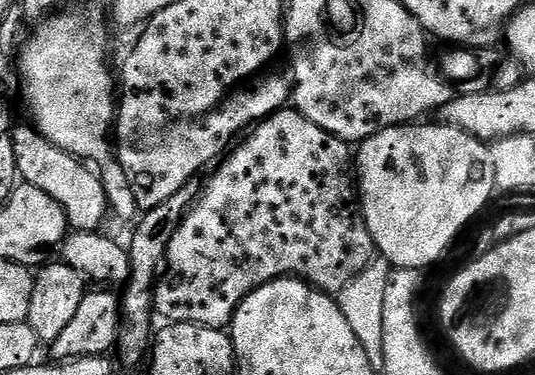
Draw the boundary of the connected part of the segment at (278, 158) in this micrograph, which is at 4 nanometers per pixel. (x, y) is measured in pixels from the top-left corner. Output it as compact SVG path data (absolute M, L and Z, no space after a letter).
M283 107L271 117L267 117L265 121L258 122L253 126L250 135L251 137L238 150L235 148L217 166L219 169L214 178L207 183L206 189L204 185L198 200L191 205L190 212L182 218L176 235L172 235L172 243L168 243L164 276L157 282L154 293L154 308L157 316L167 317L165 319L167 322L196 323L213 329L222 329L234 320L234 312L249 293L256 291L262 285L267 285L269 281L278 280L279 277L297 277L309 281L314 288L321 289L323 293L337 295L344 287L348 287L348 283L352 283L352 279L356 279L356 275L360 275L360 271L364 271L371 261L375 260L374 240L362 214L360 190L356 184L356 153L351 142L341 141L336 135L324 131L324 127L316 127L312 119L304 119L304 115L300 115L293 107Z

